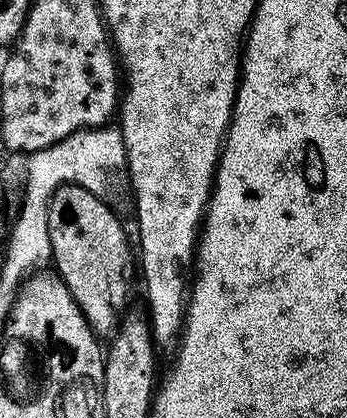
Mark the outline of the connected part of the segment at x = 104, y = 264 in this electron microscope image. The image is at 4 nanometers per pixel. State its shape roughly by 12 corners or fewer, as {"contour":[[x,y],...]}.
{"contour":[[93,190],[49,197],[49,249],[98,337],[120,325],[131,248]]}

